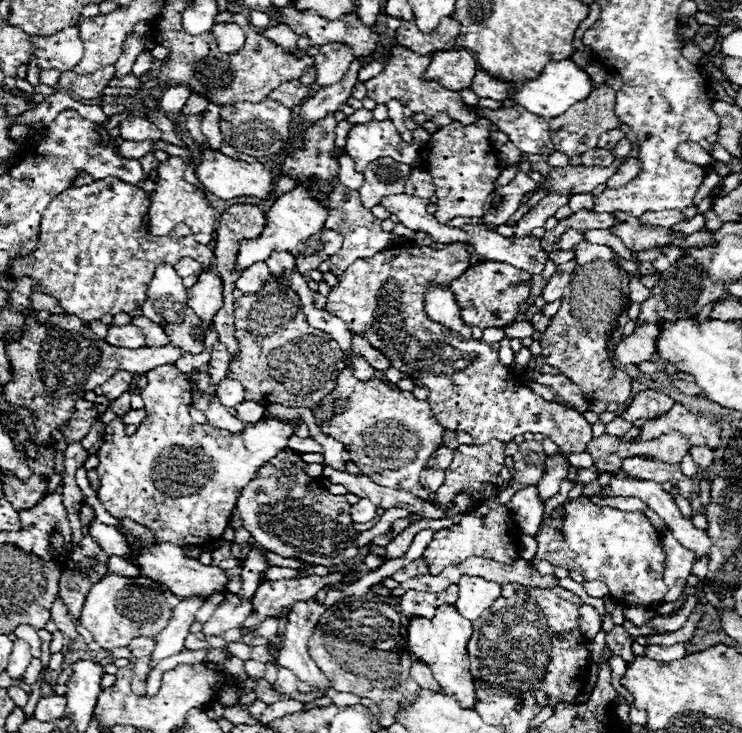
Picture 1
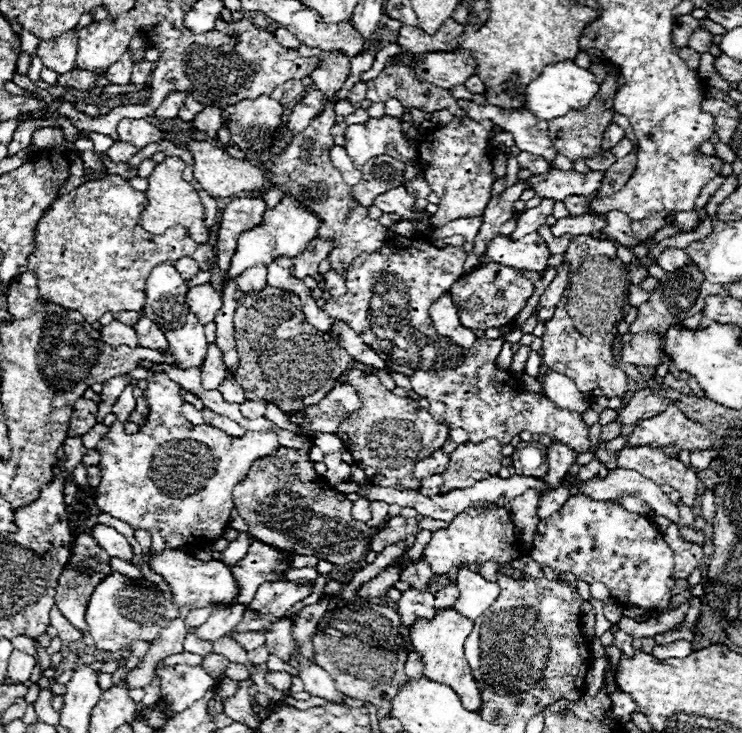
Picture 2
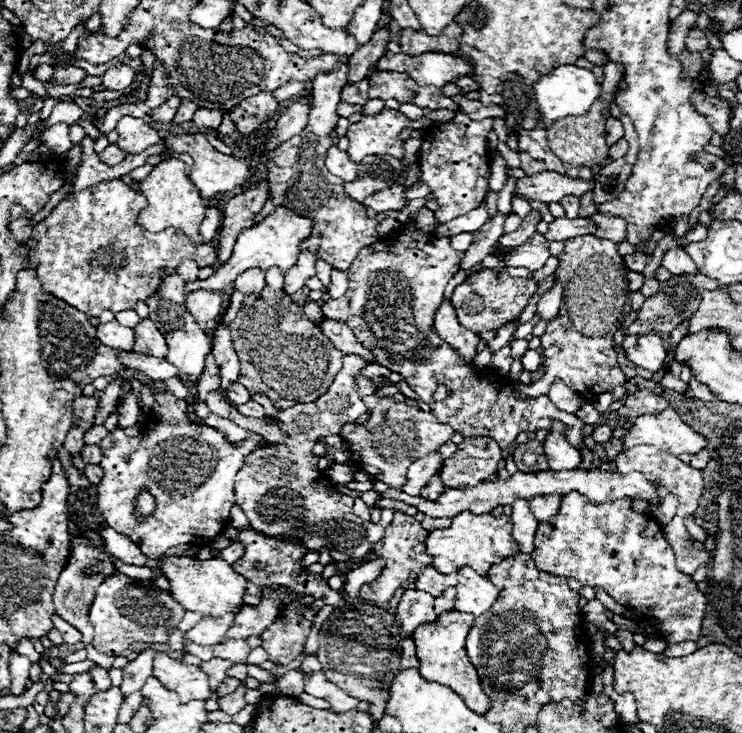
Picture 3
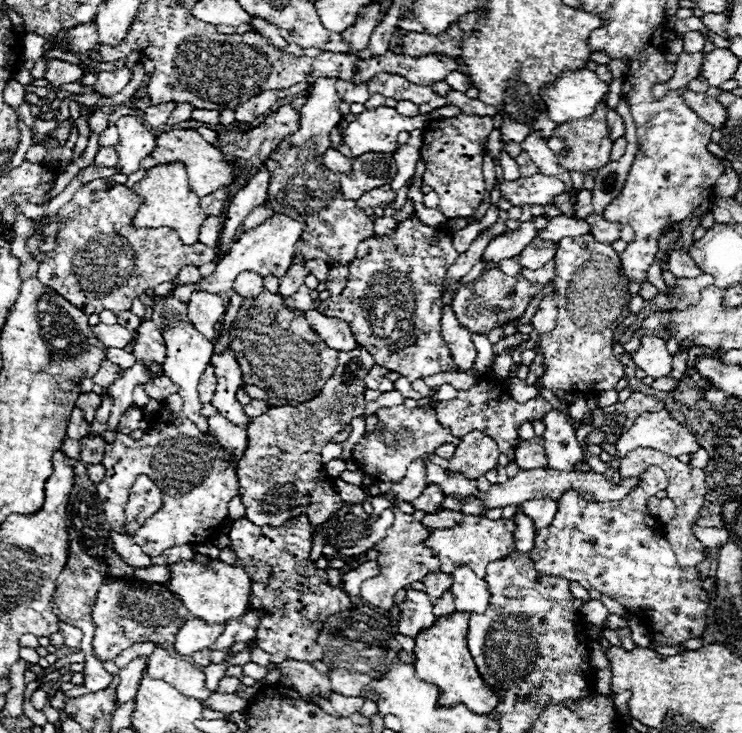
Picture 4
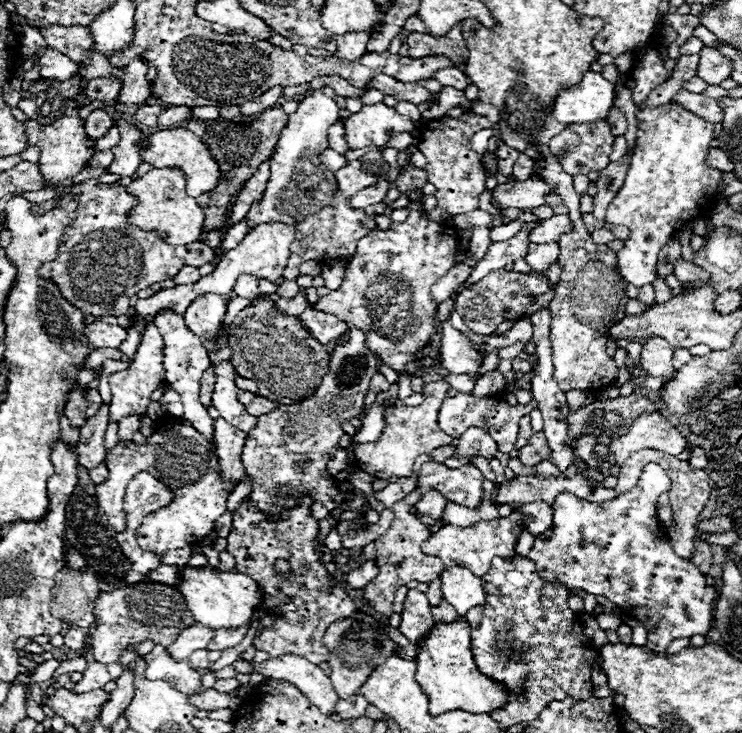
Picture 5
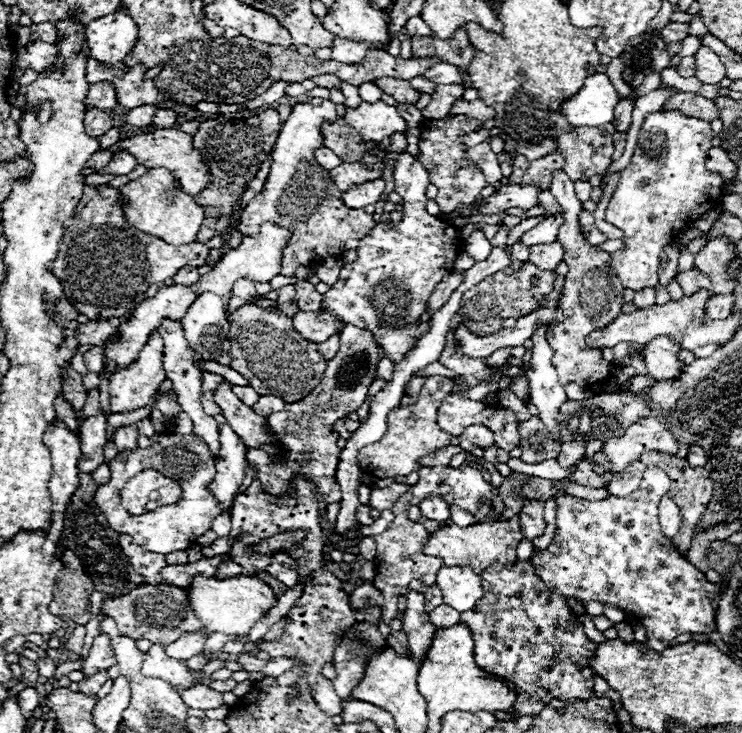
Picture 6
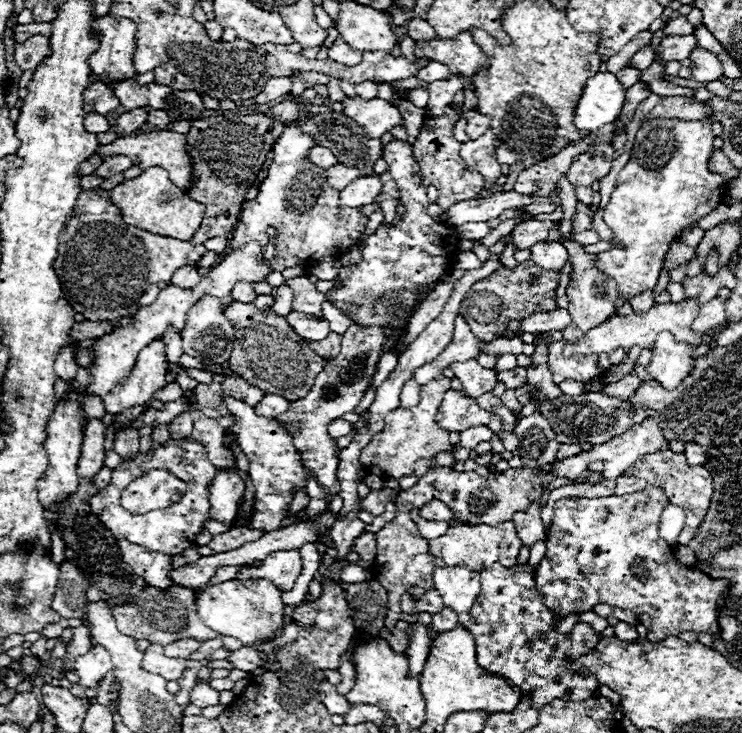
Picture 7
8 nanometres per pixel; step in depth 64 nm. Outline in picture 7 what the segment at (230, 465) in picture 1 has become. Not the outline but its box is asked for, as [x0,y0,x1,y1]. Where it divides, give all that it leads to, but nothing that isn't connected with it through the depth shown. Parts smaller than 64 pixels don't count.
[90,440,214,554]

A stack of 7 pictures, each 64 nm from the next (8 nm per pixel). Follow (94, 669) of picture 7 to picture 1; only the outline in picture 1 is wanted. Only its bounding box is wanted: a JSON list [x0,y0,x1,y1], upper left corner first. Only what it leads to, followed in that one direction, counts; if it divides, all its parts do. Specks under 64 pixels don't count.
[82,574,172,650]

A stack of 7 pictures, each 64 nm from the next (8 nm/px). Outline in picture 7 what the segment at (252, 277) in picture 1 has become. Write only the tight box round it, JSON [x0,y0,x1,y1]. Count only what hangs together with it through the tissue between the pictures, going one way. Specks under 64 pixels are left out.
[232,282,256,304]

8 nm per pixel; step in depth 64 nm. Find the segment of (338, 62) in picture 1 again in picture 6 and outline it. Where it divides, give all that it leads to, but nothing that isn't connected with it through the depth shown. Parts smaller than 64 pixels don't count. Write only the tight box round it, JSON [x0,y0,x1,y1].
[238,100,374,276]

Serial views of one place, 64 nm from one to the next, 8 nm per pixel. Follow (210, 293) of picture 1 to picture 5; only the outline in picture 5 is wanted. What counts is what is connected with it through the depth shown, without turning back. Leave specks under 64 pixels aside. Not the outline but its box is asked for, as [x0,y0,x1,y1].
[184,294,226,352]

